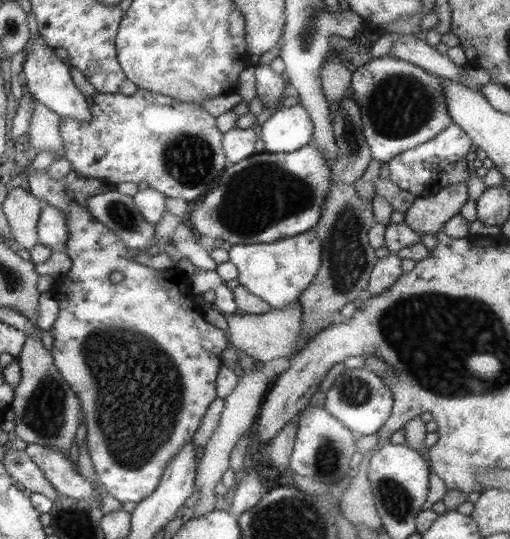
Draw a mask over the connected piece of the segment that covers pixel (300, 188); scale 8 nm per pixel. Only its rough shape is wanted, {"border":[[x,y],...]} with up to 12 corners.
{"border":[[315,145],[225,167],[185,223],[231,246],[313,229]]}

